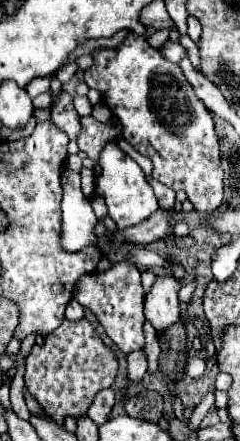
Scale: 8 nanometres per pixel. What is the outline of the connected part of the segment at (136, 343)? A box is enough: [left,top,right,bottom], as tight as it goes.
[74,260,146,354]

